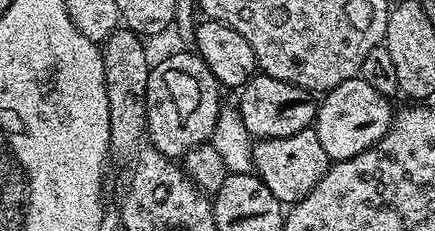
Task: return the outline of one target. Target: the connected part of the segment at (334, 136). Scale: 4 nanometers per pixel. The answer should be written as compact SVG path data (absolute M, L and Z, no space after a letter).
M345 80L345 84L326 91L324 98L327 99L318 103L313 129L321 140L321 148L325 148L328 159L352 158L382 143L393 121L392 103L373 92L365 80Z

